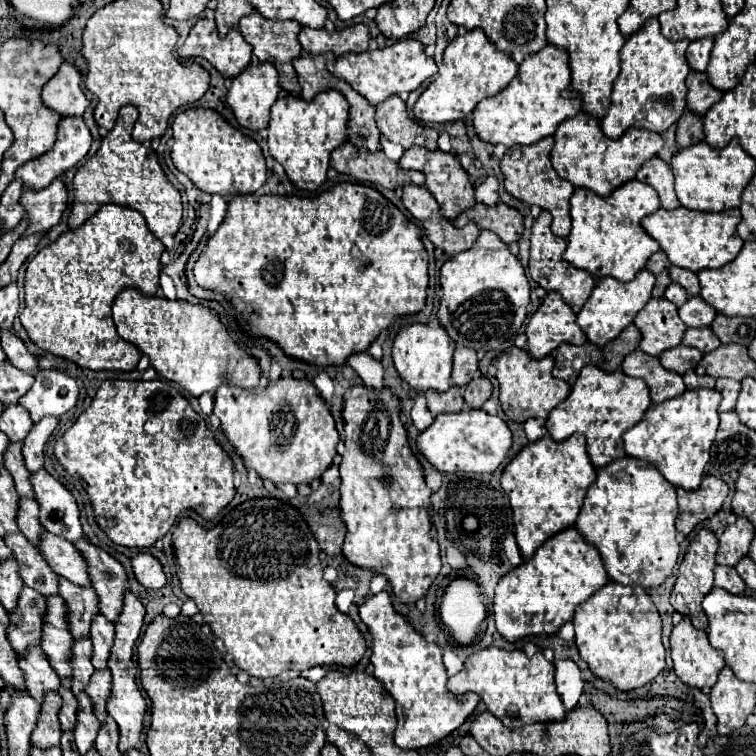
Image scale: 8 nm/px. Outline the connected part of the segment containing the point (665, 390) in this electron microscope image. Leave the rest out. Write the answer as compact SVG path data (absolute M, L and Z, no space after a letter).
M640 348L624 358L622 372L634 378L642 378L650 388L650 398L654 404L670 400L686 390L680 374L666 370L656 356L644 354Z

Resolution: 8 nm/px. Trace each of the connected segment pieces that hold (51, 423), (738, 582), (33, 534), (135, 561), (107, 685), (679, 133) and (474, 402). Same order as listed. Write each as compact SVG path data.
M42 418L38 424L32 426L30 434L24 440L22 446L22 454L24 454L24 462L26 468L34 474L36 470L44 468L44 446L50 438L50 434L54 432L58 424L58 418Z
M716 566L714 568L714 586L724 588L732 594L742 594L746 590L744 580L736 574L734 566Z
M20 498L20 510L18 510L18 524L20 532L32 542L38 544L40 536L44 534L44 526L40 526L40 506L34 498Z
M140 552L136 558L132 558L132 568L138 582L148 588L162 588L166 584L166 574L160 560L148 552Z
M96 670L86 694L92 698L94 702L94 712L98 716L100 722L104 722L104 718L108 718L108 710L106 710L106 702L108 702L108 694L112 690L112 678L110 678L110 670Z
M686 110L680 120L678 120L678 128L676 128L676 142L680 148L686 148L690 144L696 144L704 140L704 128L702 128L702 118L690 110Z
M478 374L466 386L466 392L464 392L466 408L482 408L482 404L490 398L490 394L492 394L492 382L486 376Z

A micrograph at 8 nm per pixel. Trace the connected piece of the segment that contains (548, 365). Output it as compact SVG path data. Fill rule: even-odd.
M508 348L494 360L496 366L496 378L500 382L500 404L508 418L516 422L526 422L528 418L546 418L552 408L556 408L560 402L566 400L570 394L570 384L562 378L552 376L554 358L544 356L540 360L532 358L522 348Z

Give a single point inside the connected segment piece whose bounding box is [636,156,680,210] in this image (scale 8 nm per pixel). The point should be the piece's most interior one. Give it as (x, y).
(656, 172)

